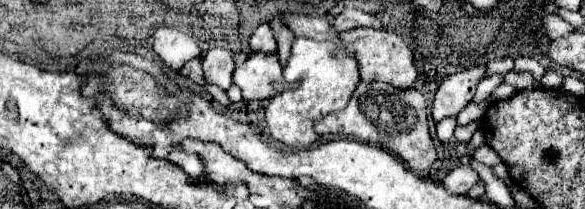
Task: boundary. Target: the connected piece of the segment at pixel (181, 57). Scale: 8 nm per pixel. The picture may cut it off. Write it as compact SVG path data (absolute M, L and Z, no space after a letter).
M158 27L156 29L154 51L174 71L180 71L186 61L200 55L200 47L196 45L196 41L188 33L180 31L176 27Z

